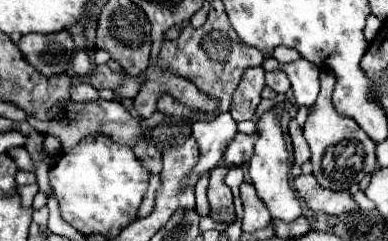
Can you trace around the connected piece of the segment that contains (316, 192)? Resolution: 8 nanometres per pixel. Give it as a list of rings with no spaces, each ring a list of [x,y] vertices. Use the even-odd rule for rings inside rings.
[[[313,175],[295,177],[295,189],[305,199],[305,203],[315,211],[323,211],[323,213],[329,213],[329,215],[339,215],[339,213],[357,209],[349,191],[335,193],[331,189],[323,189],[315,181]]]

